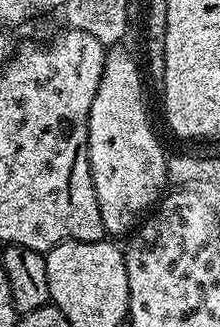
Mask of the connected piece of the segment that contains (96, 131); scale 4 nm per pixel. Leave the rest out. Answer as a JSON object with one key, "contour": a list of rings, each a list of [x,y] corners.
{"contour":[[[115,46],[107,52],[87,123],[87,153],[97,206],[101,210],[104,233],[111,238],[119,238],[115,236],[122,232],[130,233],[158,205],[169,184],[169,156],[163,153],[151,129],[139,68],[134,58],[120,48]]]}

